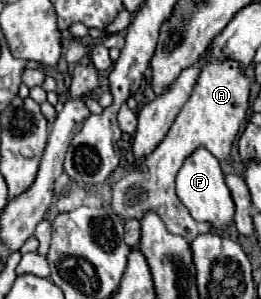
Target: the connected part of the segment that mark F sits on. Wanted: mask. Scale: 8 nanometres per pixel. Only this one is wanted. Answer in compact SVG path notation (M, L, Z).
M198 147L192 155L186 157L176 177L176 195L196 221L208 221L214 229L224 229L232 223L234 203L224 183L224 173L218 159L206 147Z

